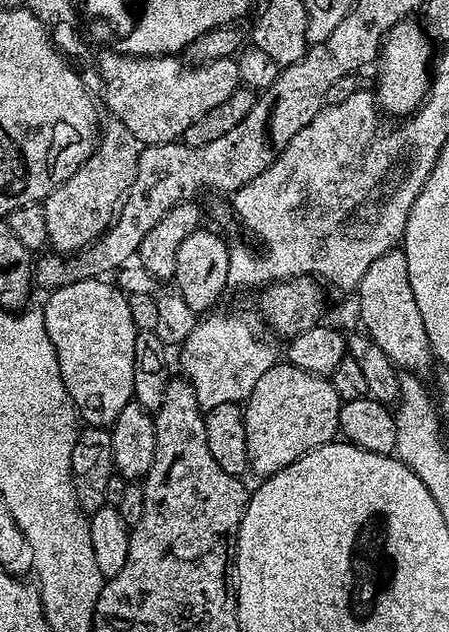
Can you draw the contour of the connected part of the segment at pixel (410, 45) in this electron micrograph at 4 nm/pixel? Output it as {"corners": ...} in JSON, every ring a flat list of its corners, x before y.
{"corners":[[404,20,397,22,385,35,381,43,379,65,377,70,377,105,386,115,408,116,420,106,429,91,431,81,431,58,429,62,429,45,431,39,425,33,420,21]]}

